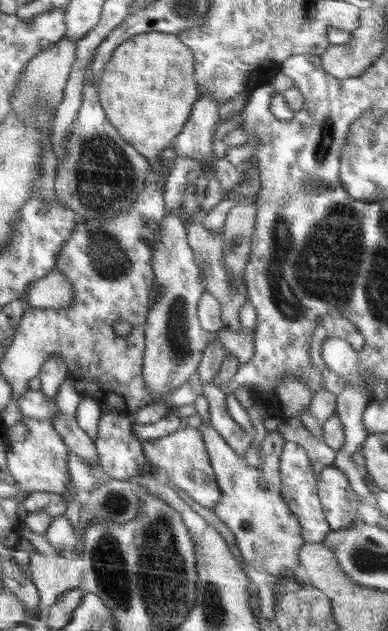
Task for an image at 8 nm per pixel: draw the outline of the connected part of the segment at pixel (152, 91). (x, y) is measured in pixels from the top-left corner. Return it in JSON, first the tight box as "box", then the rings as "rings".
{"box":[97,32,199,164],"rings":[[[162,32],[141,33],[130,37],[116,47],[110,61],[105,65],[97,87],[100,106],[108,123],[128,145],[143,155],[148,164],[156,161],[160,153],[171,146],[190,118],[192,107],[199,99],[194,72],[192,50],[177,35]]]}

